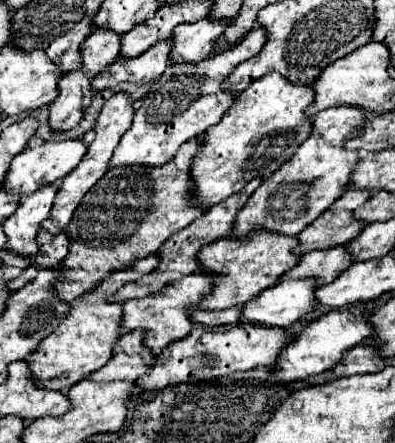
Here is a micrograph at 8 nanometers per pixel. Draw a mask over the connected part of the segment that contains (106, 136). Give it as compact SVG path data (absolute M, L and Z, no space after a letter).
M116 92L112 98L106 100L106 104L102 106L102 112L100 112L100 118L94 126L96 130L96 138L90 142L88 146L88 152L86 156L82 158L82 162L78 164L78 168L74 168L74 172L70 172L70 176L66 176L58 188L58 194L56 194L56 200L54 200L54 206L52 206L52 212L48 216L48 220L42 222L42 228L50 230L50 232L62 232L66 228L66 224L70 223L72 214L76 211L82 200L82 196L106 174L108 170L108 162L110 162L110 156L114 154L114 148L118 146L120 138L124 136L124 132L130 128L132 124L132 118L134 118L134 100L130 98L128 92Z

